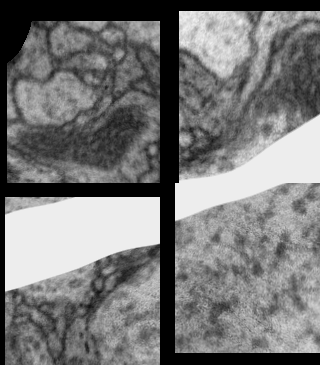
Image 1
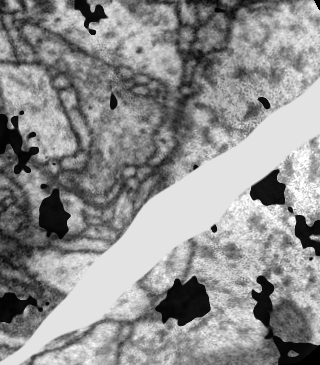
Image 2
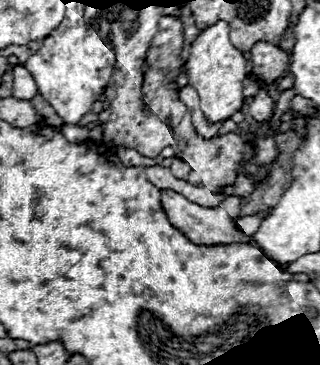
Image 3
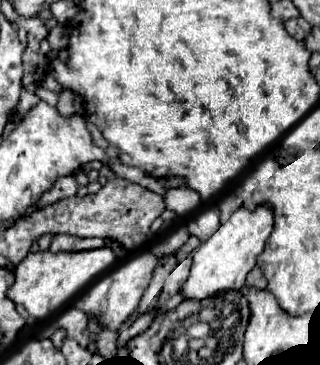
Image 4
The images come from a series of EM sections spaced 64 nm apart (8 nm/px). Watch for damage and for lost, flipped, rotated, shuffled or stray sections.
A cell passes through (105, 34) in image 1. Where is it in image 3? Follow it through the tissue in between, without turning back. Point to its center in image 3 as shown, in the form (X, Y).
(303, 107)

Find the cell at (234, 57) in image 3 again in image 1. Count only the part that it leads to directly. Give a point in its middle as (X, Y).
(63, 98)

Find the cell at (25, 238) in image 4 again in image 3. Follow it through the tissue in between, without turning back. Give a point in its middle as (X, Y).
(144, 116)

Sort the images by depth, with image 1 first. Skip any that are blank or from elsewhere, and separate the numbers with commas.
1, 3, 2, 4

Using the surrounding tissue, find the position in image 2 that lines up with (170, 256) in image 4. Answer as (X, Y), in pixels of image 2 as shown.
(99, 241)

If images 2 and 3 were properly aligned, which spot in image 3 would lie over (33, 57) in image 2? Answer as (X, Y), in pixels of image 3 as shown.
(185, 42)

